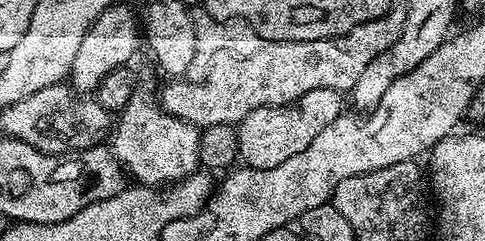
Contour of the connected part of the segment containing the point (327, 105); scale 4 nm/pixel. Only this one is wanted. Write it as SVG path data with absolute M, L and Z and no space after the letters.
M310 90L310 94L302 94L293 104L283 104L273 108L259 108L254 114L246 114L246 118L236 128L240 160L249 168L273 168L282 166L286 158L294 158L294 154L302 154L330 122L334 122L345 111L345 97L334 90Z

